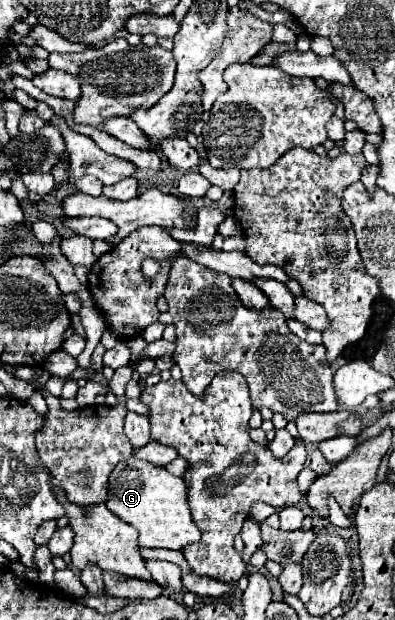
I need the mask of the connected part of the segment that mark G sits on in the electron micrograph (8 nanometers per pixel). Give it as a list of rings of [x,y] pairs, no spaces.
[[[134,456],[118,464],[116,470],[110,474],[106,508],[138,530],[140,546],[180,550],[186,544],[200,540],[200,530],[190,518],[184,480],[168,474],[162,466],[154,466]]]

